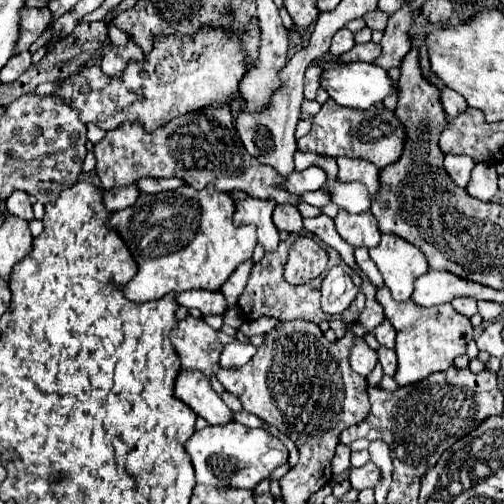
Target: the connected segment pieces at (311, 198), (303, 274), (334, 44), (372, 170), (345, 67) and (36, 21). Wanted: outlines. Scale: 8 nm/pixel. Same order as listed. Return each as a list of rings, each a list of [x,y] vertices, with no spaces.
[[[319,189],[319,191],[311,191],[311,193],[299,195],[299,201],[309,203],[309,205],[315,205],[315,207],[323,207],[323,205],[329,203],[329,195],[323,189]]]
[[[299,237],[289,249],[283,277],[291,285],[303,285],[327,269],[327,251],[311,237]]]
[[[343,27],[343,29],[339,29],[339,31],[333,35],[329,51],[331,51],[335,57],[341,57],[341,55],[347,53],[353,45],[355,45],[355,41],[353,41],[353,33],[351,33],[347,27]]]
[[[339,157],[337,165],[339,165],[337,175],[341,181],[361,181],[367,185],[371,195],[379,191],[379,167],[375,167],[371,161]]]
[[[329,59],[323,61],[321,73],[319,73],[319,83],[321,87],[329,93],[329,97],[343,107],[357,107],[357,109],[369,109],[371,105],[383,101],[389,93],[397,91],[397,87],[391,83],[387,77],[385,69],[379,69],[373,63],[363,63],[363,61],[353,61],[353,63],[343,63],[339,59]]]
[[[35,7],[35,9],[21,9],[19,13],[19,39],[15,43],[15,53],[23,53],[31,47],[31,43],[51,25],[51,11],[47,7]]]

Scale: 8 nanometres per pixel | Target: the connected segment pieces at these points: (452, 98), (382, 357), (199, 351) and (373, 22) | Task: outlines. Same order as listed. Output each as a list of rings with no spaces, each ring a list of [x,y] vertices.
[[[449,87],[439,91],[439,99],[441,99],[445,115],[449,115],[449,117],[455,117],[455,113],[463,113],[463,109],[467,109],[467,103],[463,101],[463,97]]]
[[[379,347],[377,355],[379,355],[379,363],[383,365],[383,373],[387,377],[393,377],[395,369],[397,369],[397,355],[395,355],[395,351],[387,349],[387,347]]]
[[[187,315],[169,333],[169,339],[181,359],[181,369],[205,371],[219,361],[223,345],[217,339],[217,331],[211,329],[201,317]]]
[[[375,9],[375,11],[371,11],[371,13],[367,13],[365,17],[365,23],[367,23],[367,27],[369,29],[377,29],[377,31],[383,31],[385,29],[385,25],[387,25],[387,19],[389,19],[389,15],[387,13],[383,13],[383,11],[379,11],[379,9]]]

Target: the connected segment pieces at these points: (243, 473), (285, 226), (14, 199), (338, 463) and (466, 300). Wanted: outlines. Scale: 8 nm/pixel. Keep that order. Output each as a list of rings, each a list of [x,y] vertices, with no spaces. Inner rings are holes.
[[[237,421],[215,427],[207,425],[193,433],[185,443],[185,451],[193,461],[197,483],[215,485],[217,489],[253,489],[261,479],[269,477],[275,467],[287,463],[287,447],[275,435],[271,435],[265,427],[249,429]]]
[[[277,205],[273,211],[273,223],[279,231],[287,233],[299,233],[303,229],[301,213],[295,205]]]
[[[15,191],[7,201],[7,211],[25,219],[25,221],[33,221],[33,209],[31,209],[31,201],[29,195],[25,191]]]
[[[339,443],[339,445],[337,445],[337,449],[335,449],[335,457],[331,459],[331,471],[333,471],[333,475],[341,475],[341,473],[345,473],[347,469],[351,469],[349,455],[351,455],[349,447]]]
[[[469,297],[455,298],[451,301],[455,310],[468,318],[471,318],[478,312],[477,301]]]

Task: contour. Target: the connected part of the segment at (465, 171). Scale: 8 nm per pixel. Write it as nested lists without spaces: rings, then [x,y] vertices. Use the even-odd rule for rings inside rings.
[[[445,155],[445,161],[443,161],[443,169],[445,173],[459,185],[459,187],[465,187],[469,183],[469,175],[471,175],[471,169],[473,169],[473,161],[471,157],[459,157],[459,155]]]

